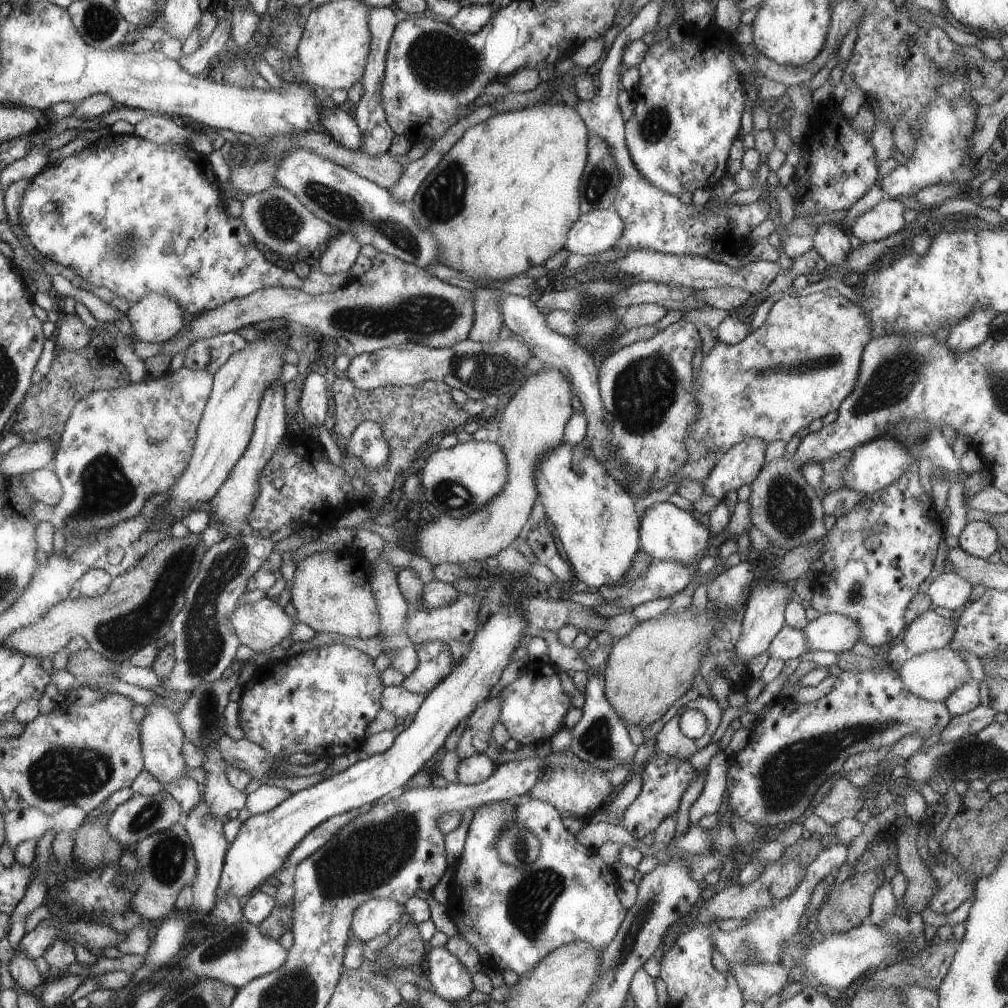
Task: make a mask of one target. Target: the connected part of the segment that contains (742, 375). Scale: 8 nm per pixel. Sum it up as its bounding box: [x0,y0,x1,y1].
[687,289,872,461]

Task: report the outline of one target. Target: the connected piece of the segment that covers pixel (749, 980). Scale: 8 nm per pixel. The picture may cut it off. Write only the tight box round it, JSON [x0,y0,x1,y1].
[735,965,790,1004]

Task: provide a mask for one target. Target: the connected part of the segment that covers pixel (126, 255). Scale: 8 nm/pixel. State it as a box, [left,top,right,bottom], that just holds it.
[19,133,349,317]

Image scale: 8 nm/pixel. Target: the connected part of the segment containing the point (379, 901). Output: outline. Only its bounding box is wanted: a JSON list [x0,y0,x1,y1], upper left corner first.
[352,898,406,942]

